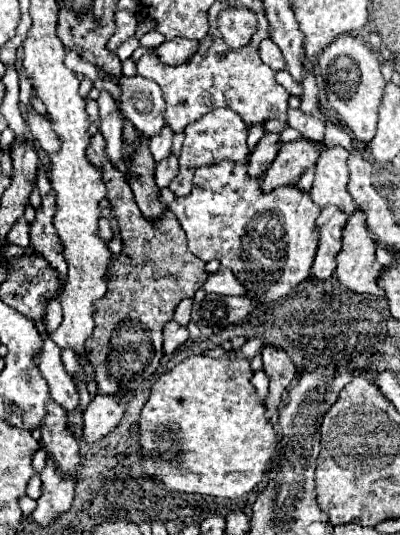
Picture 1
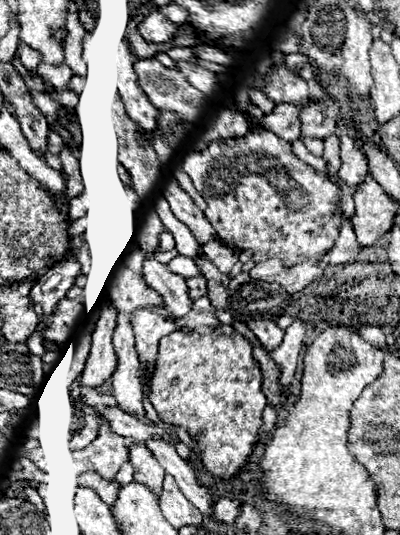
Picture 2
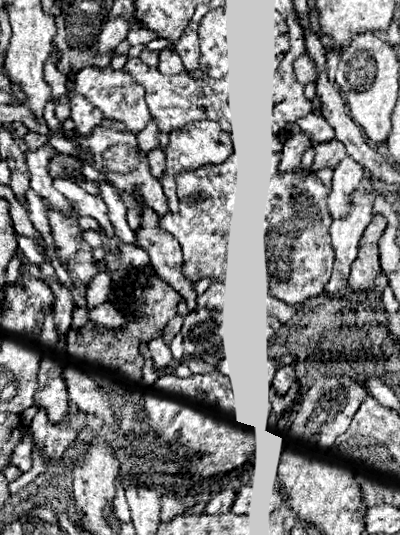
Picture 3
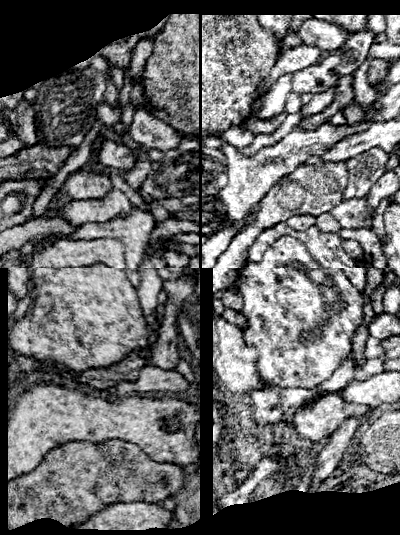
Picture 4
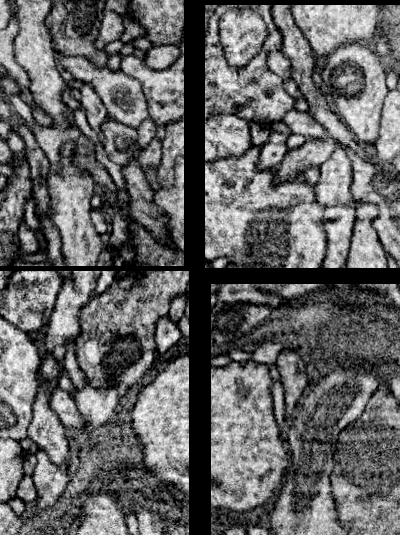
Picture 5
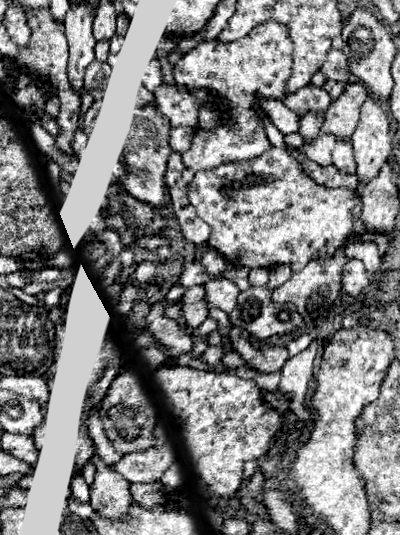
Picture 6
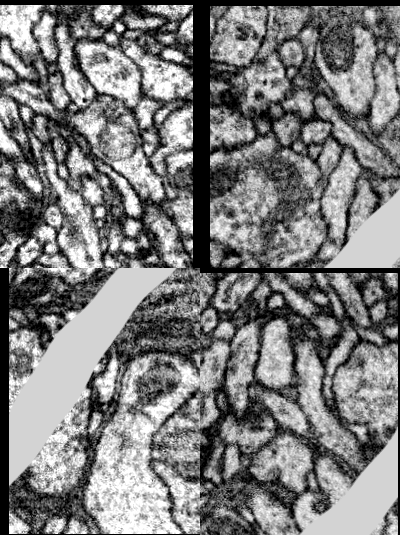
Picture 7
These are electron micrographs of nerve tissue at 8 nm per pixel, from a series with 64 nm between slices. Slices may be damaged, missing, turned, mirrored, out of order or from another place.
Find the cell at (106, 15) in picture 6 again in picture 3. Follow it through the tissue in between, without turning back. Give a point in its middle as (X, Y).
(115, 31)

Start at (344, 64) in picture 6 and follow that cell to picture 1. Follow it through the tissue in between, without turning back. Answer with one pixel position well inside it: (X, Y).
(270, 52)

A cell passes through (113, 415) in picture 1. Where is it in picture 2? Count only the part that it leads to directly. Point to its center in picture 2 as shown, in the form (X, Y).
(100, 366)

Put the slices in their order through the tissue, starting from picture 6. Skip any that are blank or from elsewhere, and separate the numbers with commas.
6, 4, 2, 7, 3, 5, 1

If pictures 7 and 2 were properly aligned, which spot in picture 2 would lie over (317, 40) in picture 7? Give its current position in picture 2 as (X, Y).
(302, 29)

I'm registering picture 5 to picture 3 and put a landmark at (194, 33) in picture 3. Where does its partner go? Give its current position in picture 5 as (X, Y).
(217, 34)

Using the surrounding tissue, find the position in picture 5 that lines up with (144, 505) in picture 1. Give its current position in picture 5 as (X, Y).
(133, 507)

